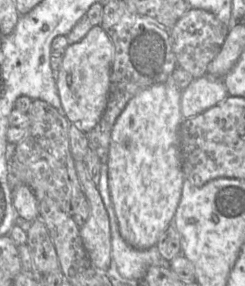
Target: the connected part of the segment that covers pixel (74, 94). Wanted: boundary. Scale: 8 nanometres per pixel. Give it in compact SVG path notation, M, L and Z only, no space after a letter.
M93 26L79 42L67 46L56 75L56 86L67 120L84 133L89 133L106 109L110 88L114 46L101 26Z

